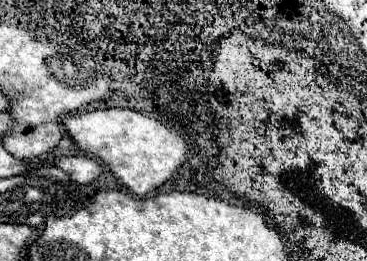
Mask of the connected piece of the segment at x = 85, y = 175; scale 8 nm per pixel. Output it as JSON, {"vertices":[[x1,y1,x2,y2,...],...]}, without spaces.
{"vertices":[[85,154,65,156,61,160,55,160,55,166,61,168,69,176,69,180,75,184,89,184,101,174,99,160,89,158]]}

